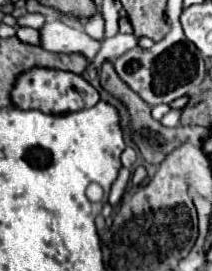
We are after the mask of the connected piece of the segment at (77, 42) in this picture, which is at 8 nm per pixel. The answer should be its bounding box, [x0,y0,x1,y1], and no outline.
[40,20,102,60]

